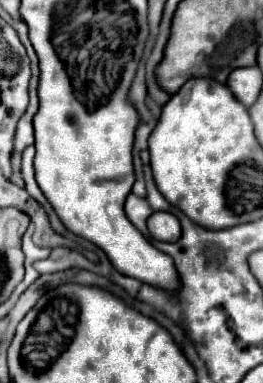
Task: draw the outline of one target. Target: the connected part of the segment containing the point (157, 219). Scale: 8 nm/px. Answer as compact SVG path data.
M166 211L152 213L148 219L148 229L150 229L152 237L156 237L160 241L168 241L168 243L178 241L182 235L182 227L180 227L178 217L172 213L166 213Z

